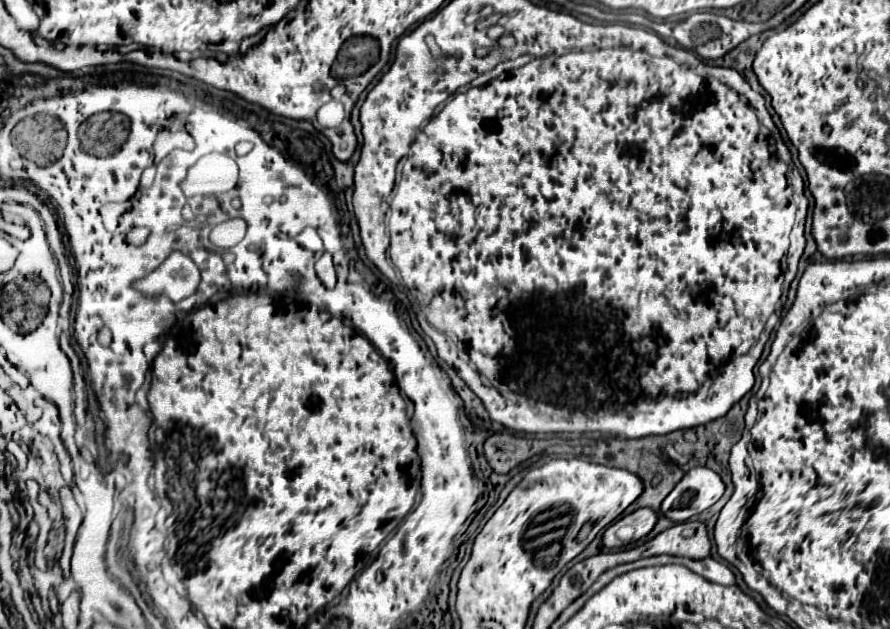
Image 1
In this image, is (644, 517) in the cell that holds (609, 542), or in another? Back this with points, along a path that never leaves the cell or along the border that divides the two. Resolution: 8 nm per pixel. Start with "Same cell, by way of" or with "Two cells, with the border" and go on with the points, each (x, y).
Same cell, by way of (610, 535), (617, 526)

